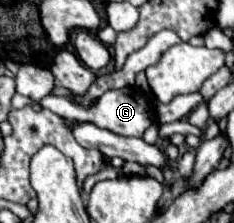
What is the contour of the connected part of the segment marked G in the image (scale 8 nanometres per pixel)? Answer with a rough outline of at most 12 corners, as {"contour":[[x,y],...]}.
{"contour":[[137,86],[109,90],[91,108],[63,96],[39,104],[67,120],[93,122],[121,136],[153,124]]}

